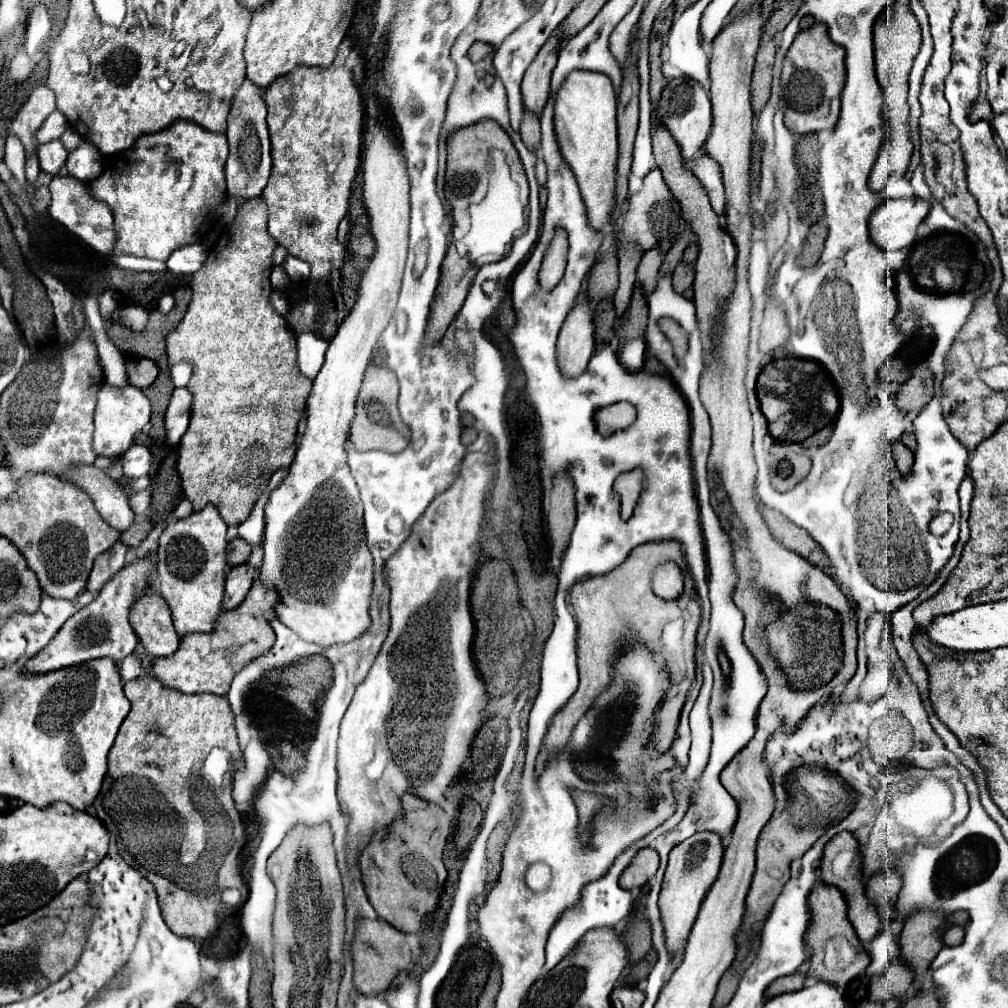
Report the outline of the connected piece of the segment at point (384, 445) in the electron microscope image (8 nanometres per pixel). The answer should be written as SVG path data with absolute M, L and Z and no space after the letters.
M370 361L370 365L366 367L366 373L364 373L364 381L362 381L358 399L356 399L356 415L350 423L350 437L348 437L358 451L380 449L380 451L388 451L388 453L400 453L408 445L410 429L402 423L402 419L398 415L396 399L398 399L396 375L388 367L374 365Z

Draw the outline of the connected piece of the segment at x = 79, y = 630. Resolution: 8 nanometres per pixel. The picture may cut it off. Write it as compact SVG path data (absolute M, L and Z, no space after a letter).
M152 555L146 559L140 559L136 563L130 563L128 567L120 569L98 593L98 597L86 605L84 609L80 609L74 617L70 617L60 631L54 635L54 641L50 641L46 645L46 649L38 651L38 655L30 657L22 671L24 675L46 675L52 671L58 671L62 667L70 667L70 665L80 665L92 659L102 659L108 657L112 661L122 661L124 657L128 657L134 647L138 645L138 639L128 623L128 611L130 605L136 601L136 597L142 595L144 587L148 585L148 575L150 569L154 565Z

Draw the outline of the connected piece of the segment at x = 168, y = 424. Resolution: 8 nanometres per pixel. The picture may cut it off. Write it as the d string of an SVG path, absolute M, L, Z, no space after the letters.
M186 387L174 389L168 409L166 409L166 417L164 417L168 447L176 447L180 443L180 439L188 427L188 421L190 421L190 403L192 403L192 395L188 393Z

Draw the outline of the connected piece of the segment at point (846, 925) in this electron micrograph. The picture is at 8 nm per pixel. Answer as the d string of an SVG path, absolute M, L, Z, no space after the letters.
M818 883L814 887L814 891L810 893L808 897L808 905L810 905L810 927L806 931L806 937L804 937L804 943L806 943L806 953L808 953L808 977L814 977L818 981L824 981L824 983L830 983L834 987L844 987L848 985L852 979L856 979L864 969L866 965L870 963L868 955L864 949L858 949L858 955L854 959L854 963L850 963L848 967L844 969L830 969L826 963L824 963L824 951L826 951L826 945L830 939L838 939L838 937L844 937L850 941L850 945L858 945L858 939L856 939L856 933L850 925L850 921L846 919L846 901L842 897L842 893L836 889L836 887L828 887L824 883Z

